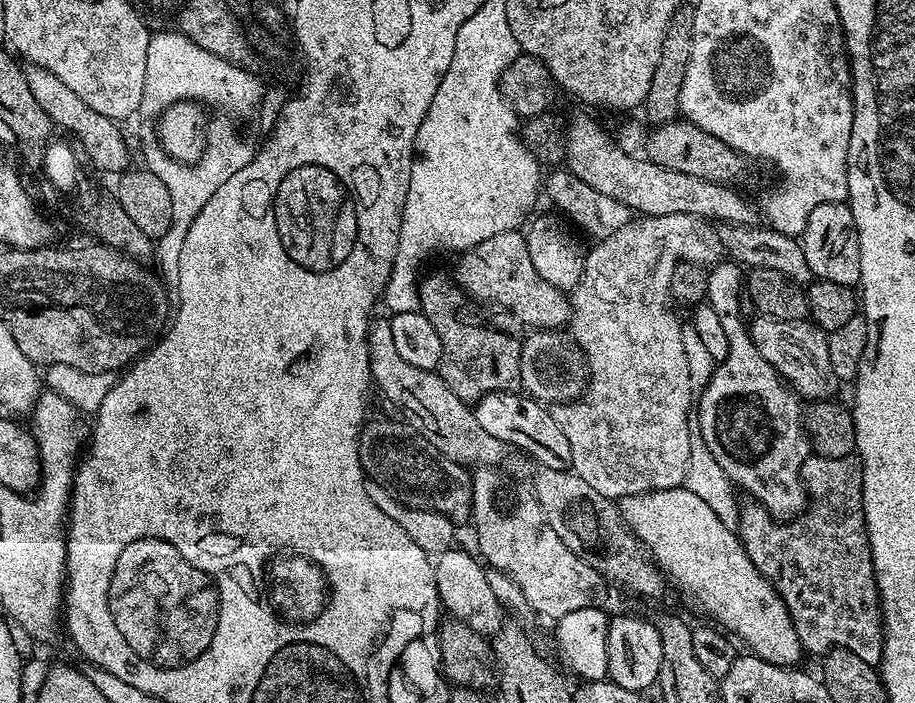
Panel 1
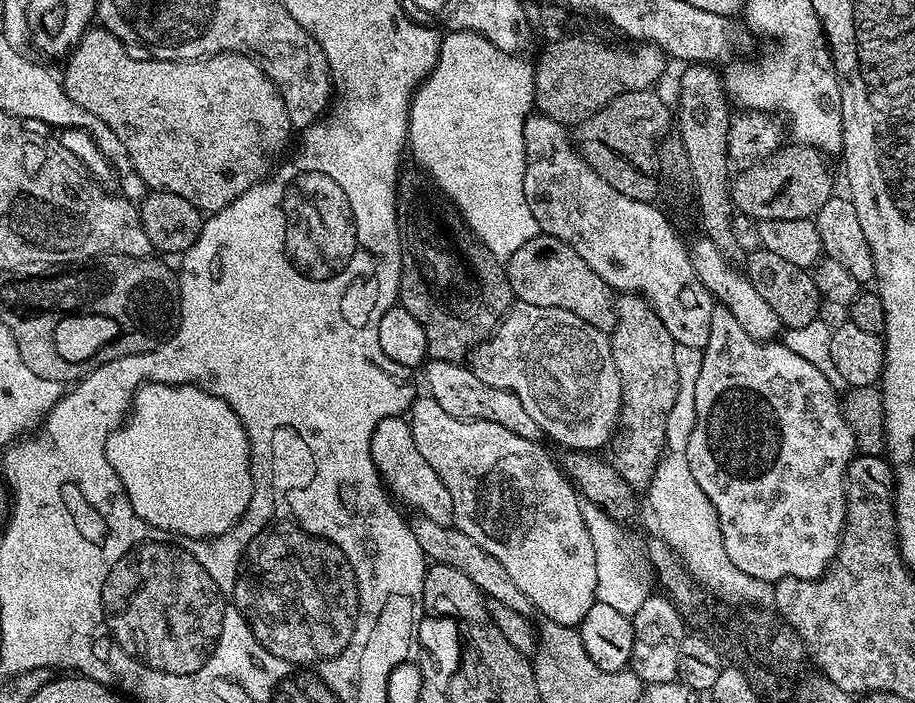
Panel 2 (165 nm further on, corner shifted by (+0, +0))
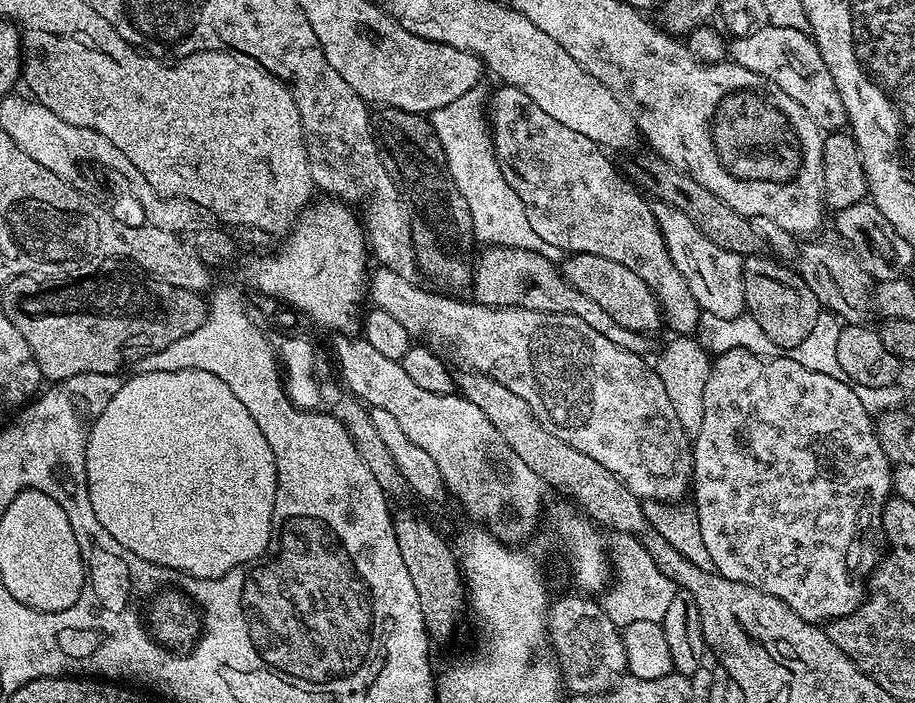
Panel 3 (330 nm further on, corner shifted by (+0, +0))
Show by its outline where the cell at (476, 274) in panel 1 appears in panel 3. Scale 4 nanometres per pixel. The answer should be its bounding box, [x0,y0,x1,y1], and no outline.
[563,253,662,334]

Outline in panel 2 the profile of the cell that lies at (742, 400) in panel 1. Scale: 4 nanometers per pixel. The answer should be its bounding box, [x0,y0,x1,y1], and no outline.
[683,306,858,582]

